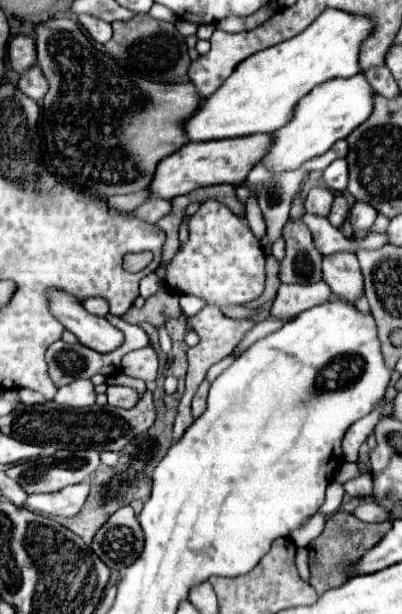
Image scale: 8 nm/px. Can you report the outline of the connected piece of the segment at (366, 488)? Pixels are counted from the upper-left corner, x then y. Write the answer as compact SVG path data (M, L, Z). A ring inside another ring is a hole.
M360 465L360 467L364 471L364 475L344 483L344 489L350 497L370 497L372 495L372 477L368 475L368 469L364 465Z

